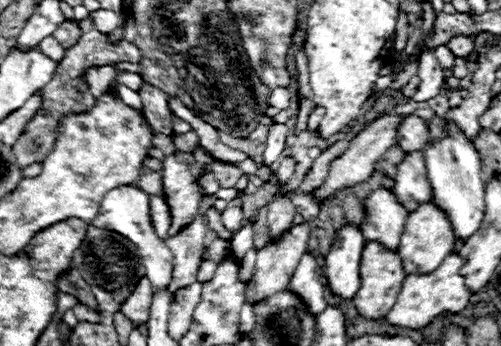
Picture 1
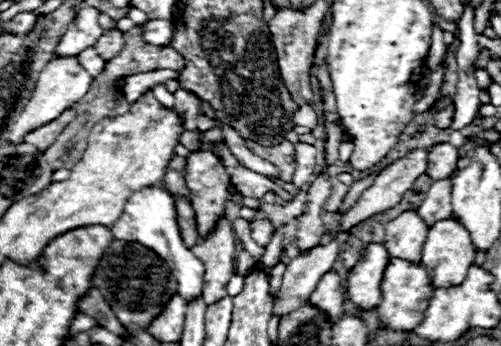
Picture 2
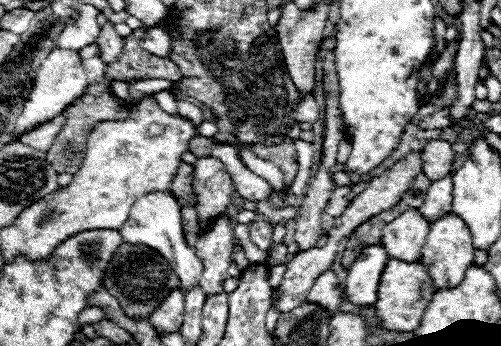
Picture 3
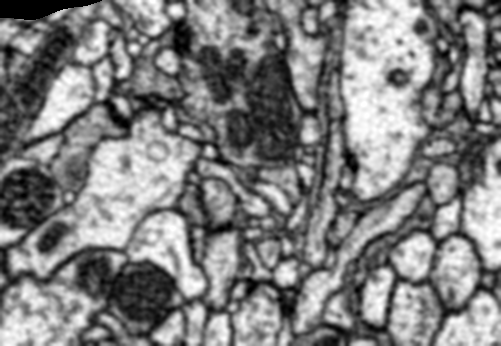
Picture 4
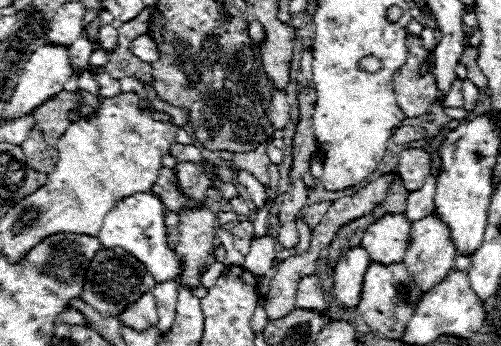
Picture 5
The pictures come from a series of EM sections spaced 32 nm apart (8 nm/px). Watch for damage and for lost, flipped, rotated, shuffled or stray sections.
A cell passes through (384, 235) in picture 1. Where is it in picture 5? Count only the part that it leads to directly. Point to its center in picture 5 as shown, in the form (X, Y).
(386, 240)

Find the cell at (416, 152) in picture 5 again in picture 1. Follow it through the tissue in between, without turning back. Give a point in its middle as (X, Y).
(413, 130)

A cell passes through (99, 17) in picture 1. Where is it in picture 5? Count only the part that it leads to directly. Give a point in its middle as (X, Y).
(146, 48)

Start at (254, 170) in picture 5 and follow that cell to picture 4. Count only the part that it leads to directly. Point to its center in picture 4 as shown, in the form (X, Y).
(286, 177)

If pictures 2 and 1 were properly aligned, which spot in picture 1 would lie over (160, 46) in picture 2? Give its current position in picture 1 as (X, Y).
(113, 36)

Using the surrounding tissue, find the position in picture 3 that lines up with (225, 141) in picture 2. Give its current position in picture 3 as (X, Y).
(232, 146)

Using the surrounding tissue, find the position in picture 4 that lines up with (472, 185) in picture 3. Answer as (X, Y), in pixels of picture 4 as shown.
(480, 209)

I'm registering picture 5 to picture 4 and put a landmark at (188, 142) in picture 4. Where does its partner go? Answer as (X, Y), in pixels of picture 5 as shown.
(161, 128)

